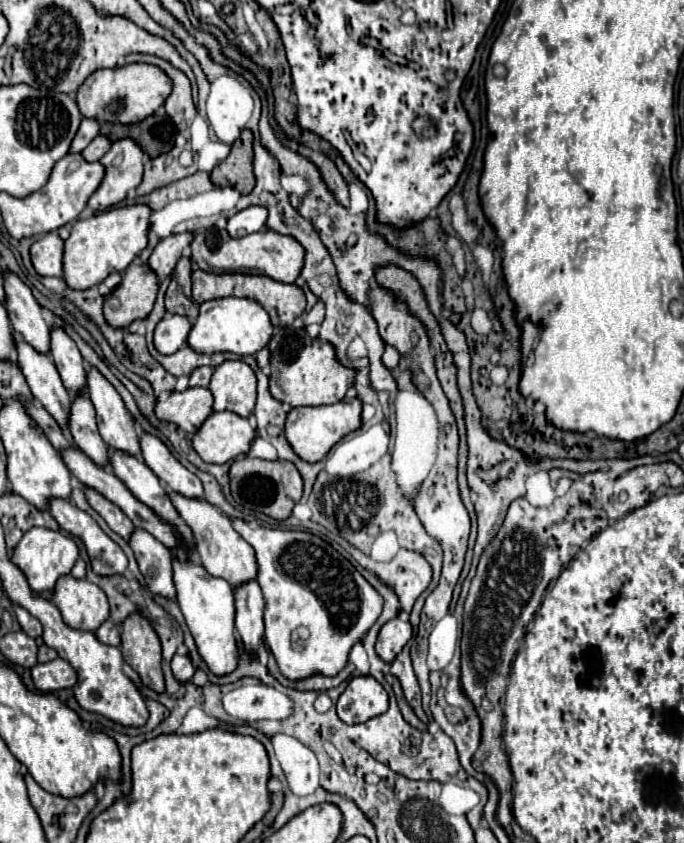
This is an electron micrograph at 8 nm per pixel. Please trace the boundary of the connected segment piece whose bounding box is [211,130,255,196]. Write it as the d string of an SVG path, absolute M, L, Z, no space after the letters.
M243 130L243 134L233 142L231 154L213 168L211 172L211 182L219 188L231 186L243 196L249 194L255 186L255 176L253 176L253 150L251 150L253 134L249 130Z

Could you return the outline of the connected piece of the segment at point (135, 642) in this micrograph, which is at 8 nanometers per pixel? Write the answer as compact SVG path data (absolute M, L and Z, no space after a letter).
M141 614L129 616L121 626L123 660L139 674L141 682L157 694L163 694L165 680L161 672L161 644L149 620Z

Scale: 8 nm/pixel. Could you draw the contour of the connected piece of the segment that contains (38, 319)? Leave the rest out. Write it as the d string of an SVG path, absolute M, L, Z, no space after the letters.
M5 276L5 294L7 294L7 312L13 330L31 344L39 354L49 354L49 326L41 316L41 306L33 298L31 290L15 276Z

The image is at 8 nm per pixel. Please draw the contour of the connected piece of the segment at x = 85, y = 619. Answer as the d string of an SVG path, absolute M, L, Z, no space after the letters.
M61 576L55 584L53 604L59 608L65 624L75 630L95 632L109 618L109 602L105 592L73 576Z

